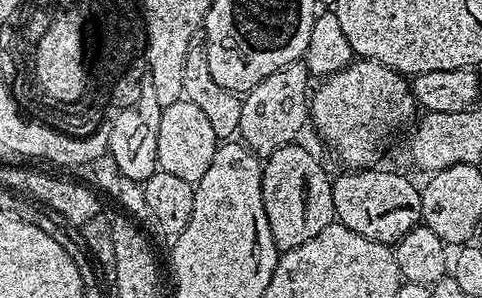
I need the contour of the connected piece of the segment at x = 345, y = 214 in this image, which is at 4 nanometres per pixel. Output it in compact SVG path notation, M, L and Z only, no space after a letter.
M395 172L369 173L343 174L347 176L334 181L331 193L338 223L346 231L361 234L361 238L395 246L398 240L405 239L415 227L423 224L424 193Z

